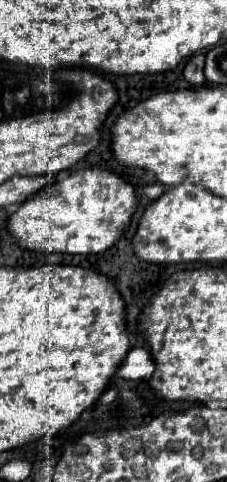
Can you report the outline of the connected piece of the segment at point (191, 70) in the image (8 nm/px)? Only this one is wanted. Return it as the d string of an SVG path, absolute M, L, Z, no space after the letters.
M194 54L194 56L188 60L186 68L184 68L184 78L186 78L186 82L190 82L190 84L194 84L194 86L206 84L206 78L204 78L204 74L202 74L202 68L204 68L204 54Z

